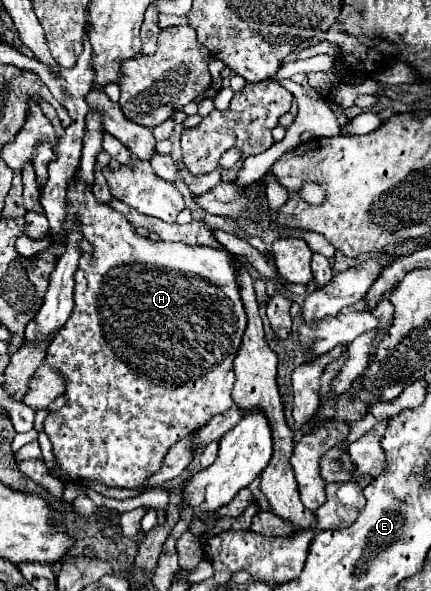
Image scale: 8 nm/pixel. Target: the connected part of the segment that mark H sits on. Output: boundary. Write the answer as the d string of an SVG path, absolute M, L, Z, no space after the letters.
M72 179L72 183L68 185L68 227L66 227L66 233L72 229L74 221L82 223L82 233L94 245L94 253L84 255L80 259L80 267L74 275L74 281L76 281L74 311L72 311L70 319L66 321L66 325L56 333L54 341L48 347L48 355L46 355L46 361L52 367L60 369L62 375L66 377L66 393L64 395L68 399L66 407L50 413L48 419L44 421L44 431L52 441L52 447L54 447L52 453L54 453L54 461L56 461L56 467L48 469L48 473L60 481L94 479L94 481L100 481L108 487L134 489L134 487L144 485L162 467L164 455L168 453L168 449L176 441L184 439L190 431L208 423L208 419L212 415L226 411L234 403L232 395L230 395L232 383L234 383L232 361L236 357L236 351L240 347L240 339L242 339L244 329L246 329L246 313L242 307L242 299L238 293L238 281L236 281L234 267L232 267L234 255L230 255L224 249L190 247L184 243L152 241L146 237L138 237L134 233L134 227L128 223L128 219L122 213L110 209L110 205L96 201L92 191L88 187L84 187L84 183L76 183L76 179Z

